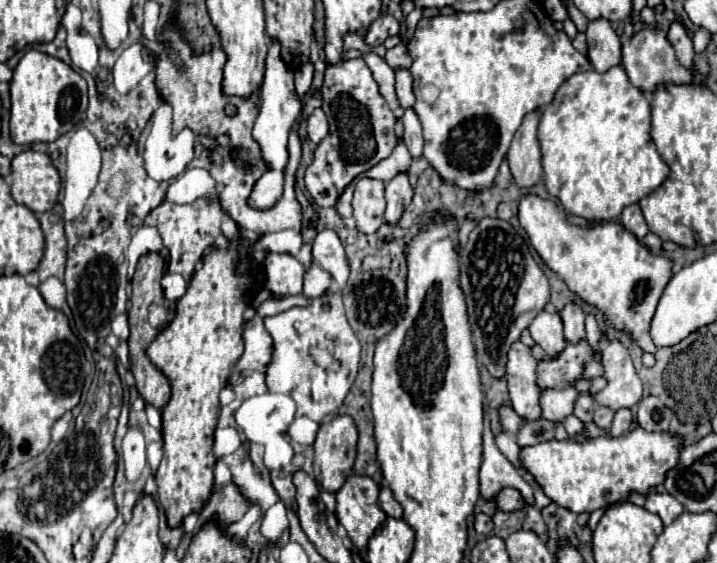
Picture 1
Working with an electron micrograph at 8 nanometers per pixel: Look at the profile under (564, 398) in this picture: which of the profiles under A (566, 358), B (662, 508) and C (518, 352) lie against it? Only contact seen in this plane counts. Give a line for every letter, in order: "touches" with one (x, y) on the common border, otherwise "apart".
A: touches (559, 389)
B: apart
C: touches (540, 404)

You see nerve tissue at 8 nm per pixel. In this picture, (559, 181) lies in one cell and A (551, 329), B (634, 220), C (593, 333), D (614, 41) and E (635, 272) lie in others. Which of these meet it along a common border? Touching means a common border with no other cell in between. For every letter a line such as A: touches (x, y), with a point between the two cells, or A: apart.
A: apart
B: touches (625, 207)
C: apart
D: touches (606, 70)
E: touches (584, 217)

